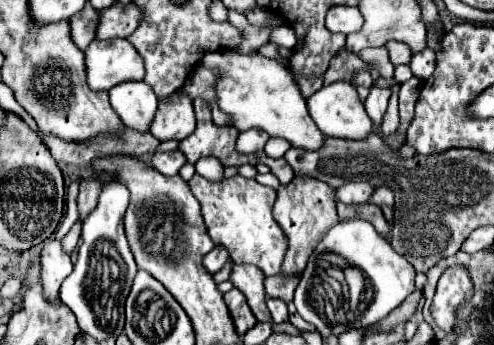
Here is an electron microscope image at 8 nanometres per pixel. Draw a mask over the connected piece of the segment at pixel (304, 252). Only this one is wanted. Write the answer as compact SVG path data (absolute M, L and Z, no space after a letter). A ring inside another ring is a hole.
M294 176L294 180L286 186L278 188L278 198L274 204L274 220L280 224L288 238L288 252L282 262L282 274L300 274L314 252L318 240L322 240L324 232L330 230L336 222L336 190L322 180L314 180L308 176Z

